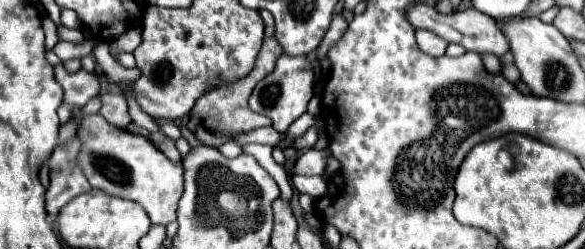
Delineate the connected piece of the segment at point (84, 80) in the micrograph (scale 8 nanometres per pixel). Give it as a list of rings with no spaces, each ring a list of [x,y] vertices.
[[[64,64],[54,66],[56,72],[56,82],[64,88],[64,100],[58,108],[58,116],[60,122],[66,124],[72,116],[72,110],[82,108],[90,98],[100,94],[100,84],[98,84],[98,76],[96,74],[88,74],[84,70],[70,74],[66,72]]]

